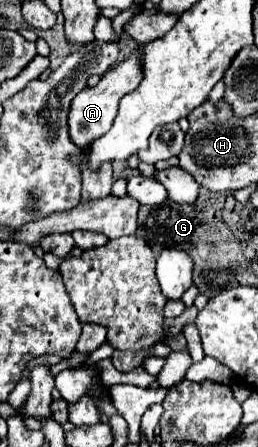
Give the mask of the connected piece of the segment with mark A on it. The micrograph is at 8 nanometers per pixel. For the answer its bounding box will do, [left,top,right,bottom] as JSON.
[69,45,143,149]

